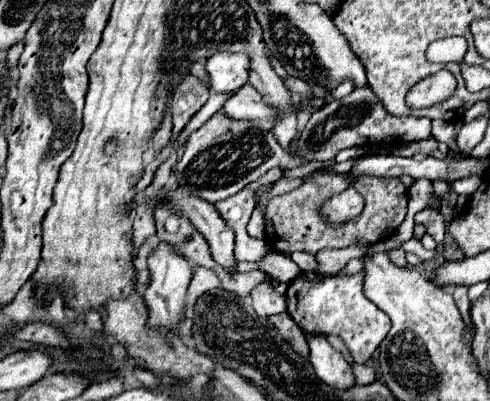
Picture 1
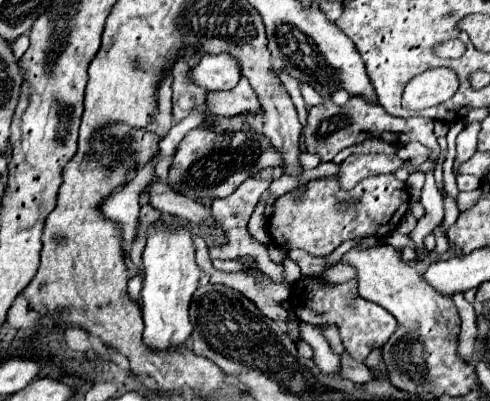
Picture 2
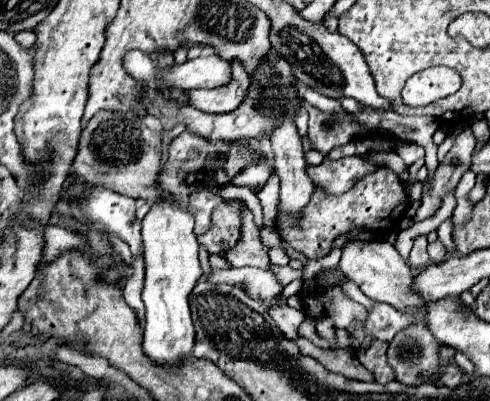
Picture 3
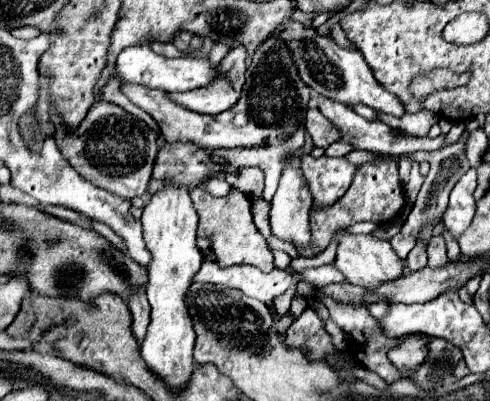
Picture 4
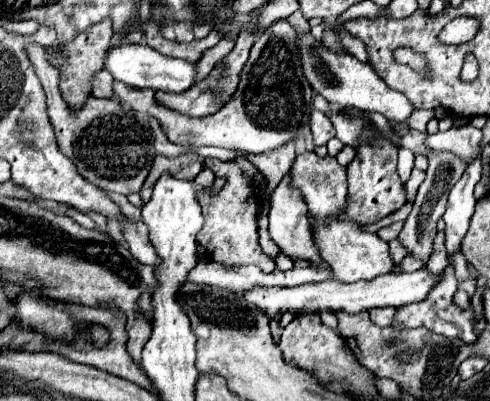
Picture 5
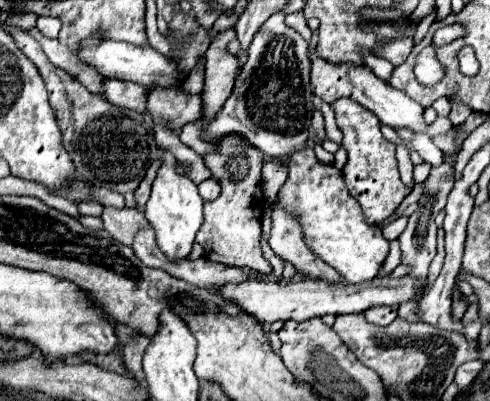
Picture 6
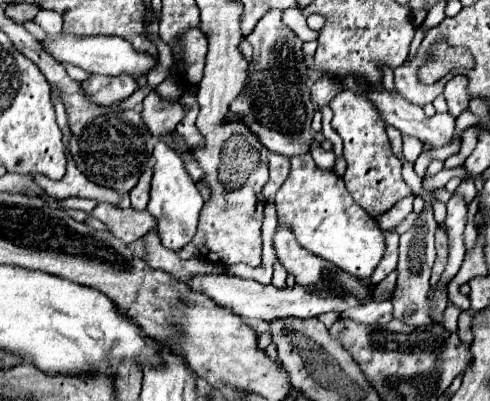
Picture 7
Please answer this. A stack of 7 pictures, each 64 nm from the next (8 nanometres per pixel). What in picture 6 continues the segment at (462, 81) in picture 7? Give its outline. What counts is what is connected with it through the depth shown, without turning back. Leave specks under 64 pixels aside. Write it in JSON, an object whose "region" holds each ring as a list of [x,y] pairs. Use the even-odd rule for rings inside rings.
{"region":[[[450,98],[450,106],[452,106],[452,112],[450,112],[448,118],[452,120],[452,124],[462,124],[472,114],[468,104],[464,104],[464,102],[456,100],[456,98]]]}

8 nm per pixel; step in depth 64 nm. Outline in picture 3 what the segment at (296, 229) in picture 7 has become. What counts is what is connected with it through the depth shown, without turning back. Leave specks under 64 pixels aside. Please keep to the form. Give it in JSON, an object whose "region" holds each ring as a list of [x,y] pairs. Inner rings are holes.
{"region":[[[348,156],[340,160],[324,160],[318,166],[306,166],[306,172],[316,188],[324,190],[328,196],[336,196],[348,192],[356,180],[380,166],[382,164],[368,162],[358,156]],[[352,240],[342,248],[342,260],[338,268],[344,272],[346,278],[356,282],[360,290],[376,300],[386,302],[392,306],[398,306],[402,312],[420,312],[424,308],[424,300],[410,290],[412,284],[412,268],[402,260],[402,256],[396,252],[396,248],[390,242],[364,242],[364,240]]]}

